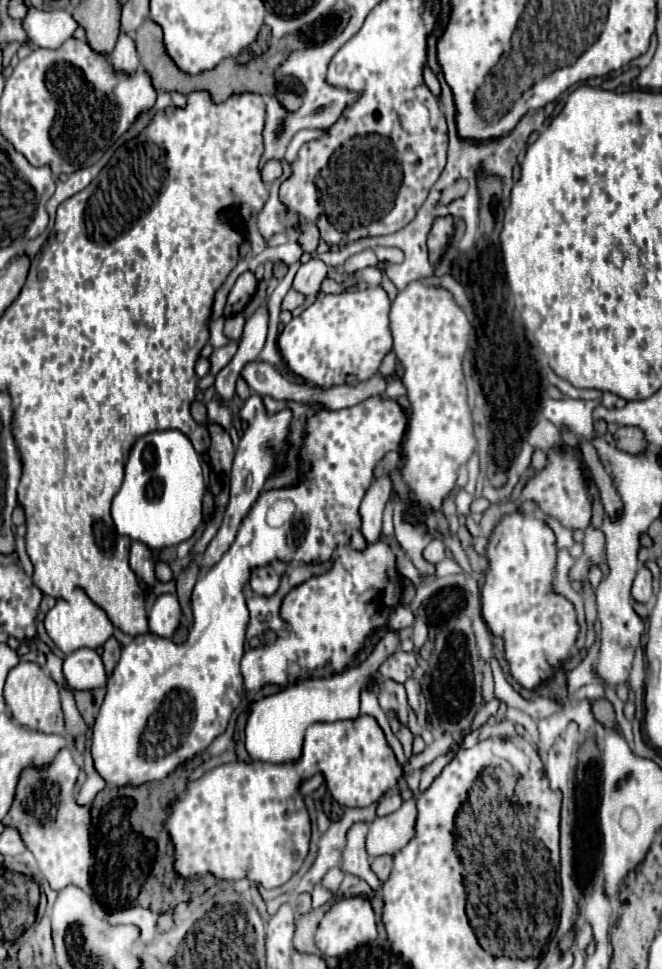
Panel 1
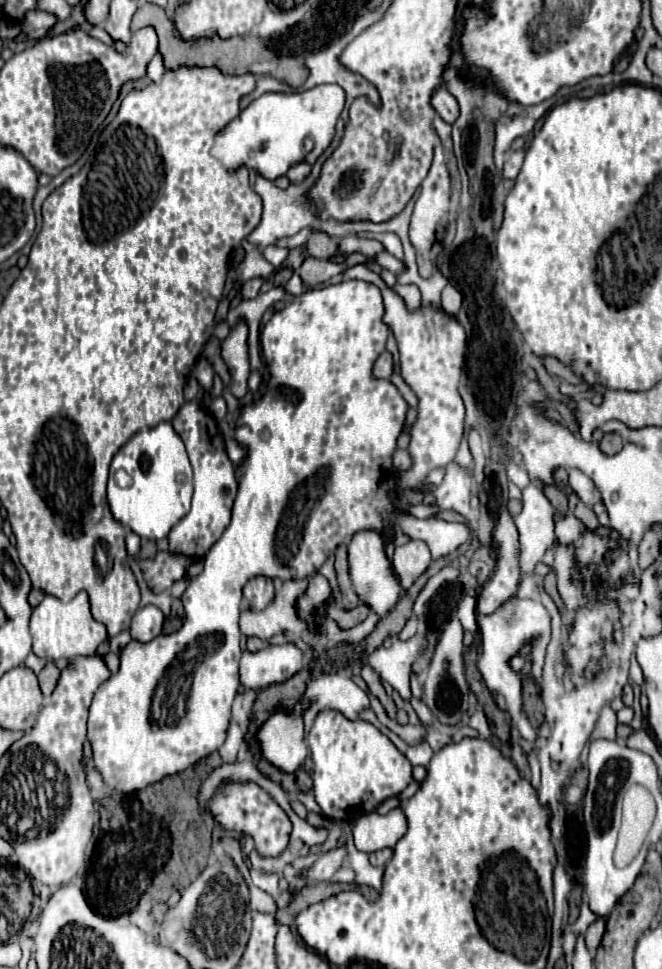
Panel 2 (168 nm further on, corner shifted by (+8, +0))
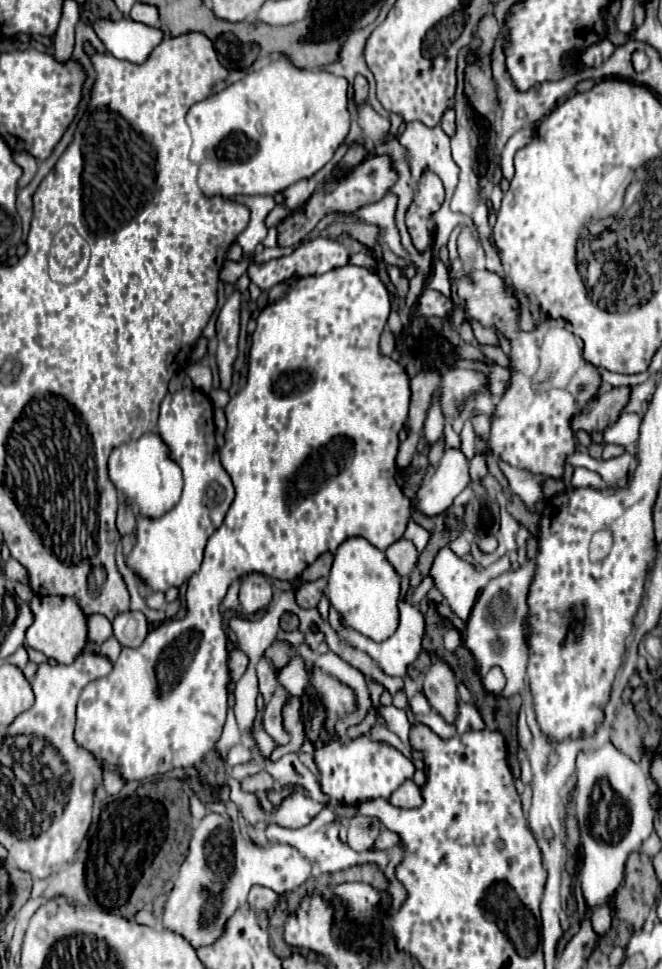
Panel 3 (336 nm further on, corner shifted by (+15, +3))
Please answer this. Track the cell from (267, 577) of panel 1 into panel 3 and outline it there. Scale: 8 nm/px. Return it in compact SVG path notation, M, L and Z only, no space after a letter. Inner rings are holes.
M248 574L240 582L240 604L246 614L266 608L272 600L272 586L262 574Z

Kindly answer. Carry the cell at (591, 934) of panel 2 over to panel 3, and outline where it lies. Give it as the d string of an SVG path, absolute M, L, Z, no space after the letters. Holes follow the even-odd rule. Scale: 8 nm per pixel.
M600 906L592 912L592 928L596 934L604 934L610 928L610 908Z

